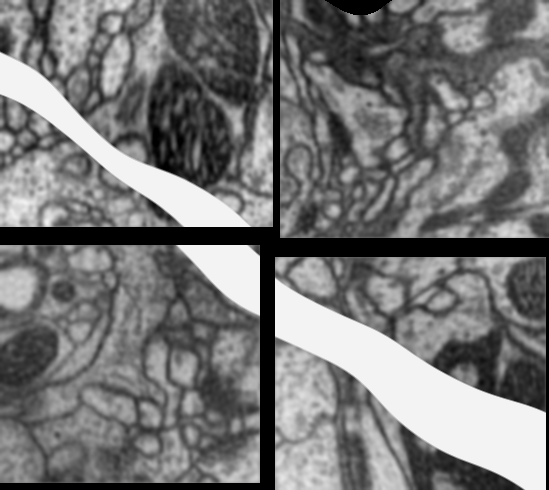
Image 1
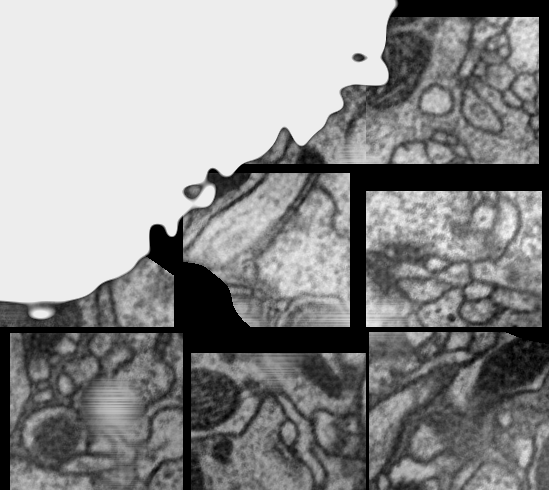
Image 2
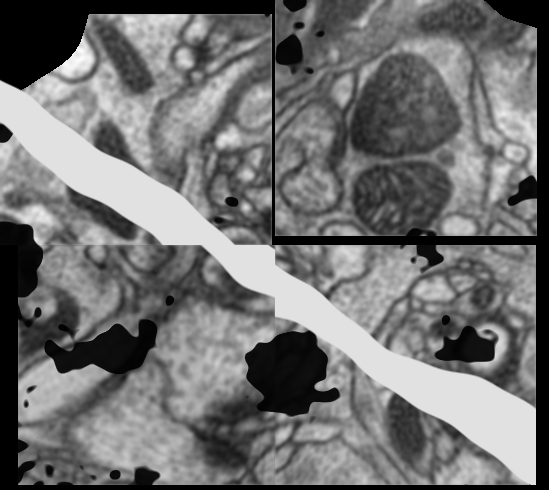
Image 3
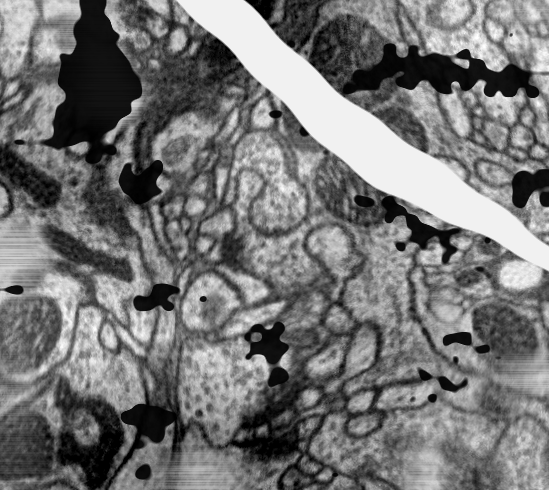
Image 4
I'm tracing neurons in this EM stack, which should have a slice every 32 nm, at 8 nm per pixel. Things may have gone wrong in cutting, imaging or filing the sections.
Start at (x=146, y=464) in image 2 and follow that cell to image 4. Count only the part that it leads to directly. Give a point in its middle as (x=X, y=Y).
(x=332, y=246)

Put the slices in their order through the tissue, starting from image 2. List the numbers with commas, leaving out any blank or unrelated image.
2, 3, 4, 1

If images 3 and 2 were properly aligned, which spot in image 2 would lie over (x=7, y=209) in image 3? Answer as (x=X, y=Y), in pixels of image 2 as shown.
(x=222, y=366)

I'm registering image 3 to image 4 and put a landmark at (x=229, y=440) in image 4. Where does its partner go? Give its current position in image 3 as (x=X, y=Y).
(x=186, y=419)

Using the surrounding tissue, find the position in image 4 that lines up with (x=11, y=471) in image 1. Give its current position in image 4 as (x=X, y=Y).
(x=520, y=474)

